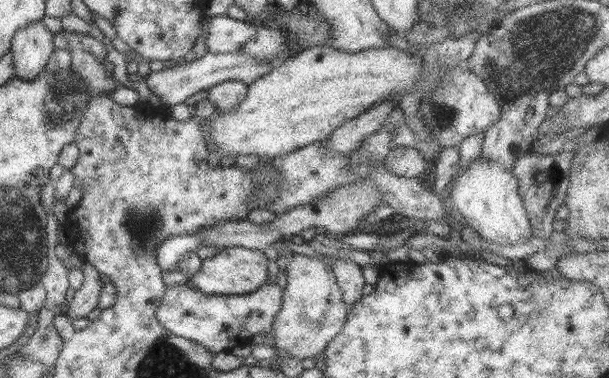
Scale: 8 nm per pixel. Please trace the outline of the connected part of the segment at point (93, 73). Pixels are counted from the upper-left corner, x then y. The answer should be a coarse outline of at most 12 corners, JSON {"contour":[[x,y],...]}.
{"contour":[[62,31],[71,48],[71,64],[95,91],[111,93],[128,85],[105,71],[103,63],[81,47],[81,33]]}

